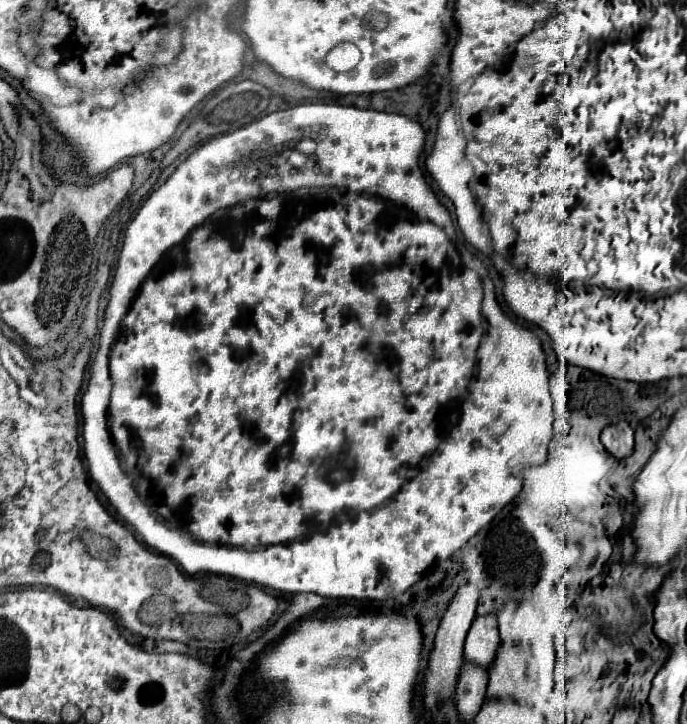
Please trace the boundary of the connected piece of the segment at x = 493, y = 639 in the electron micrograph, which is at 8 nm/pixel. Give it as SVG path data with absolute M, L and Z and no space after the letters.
M486 615L484 619L474 619L466 637L466 649L464 649L466 661L490 669L490 661L494 661L498 645L500 645L500 635L496 617Z

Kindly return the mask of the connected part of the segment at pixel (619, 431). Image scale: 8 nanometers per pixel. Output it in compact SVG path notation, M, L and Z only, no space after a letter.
M620 421L618 425L606 427L606 429L602 431L602 437L600 437L600 439L602 439L606 451L608 451L614 459L618 459L618 461L622 461L622 459L630 457L630 453L634 453L634 451L632 451L632 449L634 449L634 431L632 431L632 427L630 427L628 423L624 423L624 421Z

